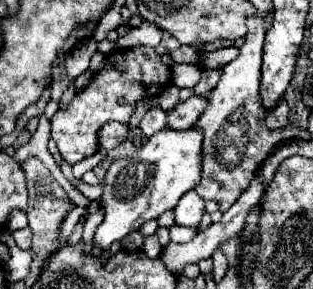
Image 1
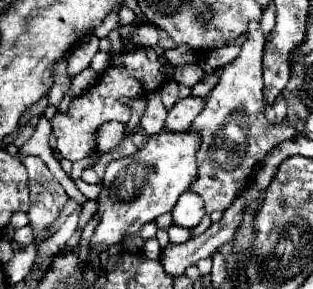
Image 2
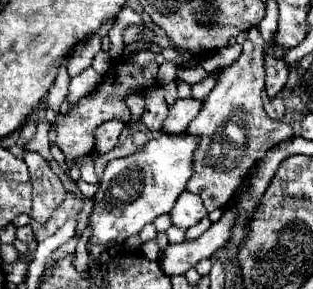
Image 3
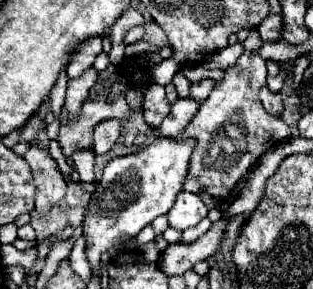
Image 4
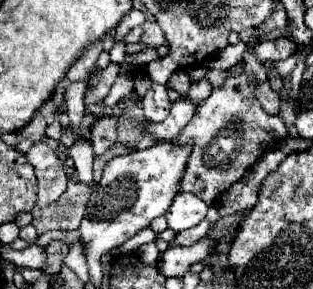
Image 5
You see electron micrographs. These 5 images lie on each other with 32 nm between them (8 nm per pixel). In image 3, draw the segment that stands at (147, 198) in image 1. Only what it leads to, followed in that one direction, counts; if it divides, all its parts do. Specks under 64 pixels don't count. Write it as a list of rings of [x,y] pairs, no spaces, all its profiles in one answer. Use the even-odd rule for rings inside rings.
[[[160,134],[140,152],[108,162],[98,184],[98,192],[92,198],[94,210],[88,218],[88,230],[92,232],[88,240],[88,254],[94,262],[100,260],[102,252],[130,236],[136,236],[154,218],[172,210],[192,174],[192,152],[196,150],[196,144],[196,136]]]

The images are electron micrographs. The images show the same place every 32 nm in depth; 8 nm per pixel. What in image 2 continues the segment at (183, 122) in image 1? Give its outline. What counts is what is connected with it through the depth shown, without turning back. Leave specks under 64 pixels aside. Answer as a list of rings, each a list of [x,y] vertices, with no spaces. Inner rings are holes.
[[[194,96],[178,100],[170,108],[164,130],[168,130],[168,132],[186,132],[190,128],[192,120],[202,112],[202,108],[204,108],[204,100],[196,100]]]

